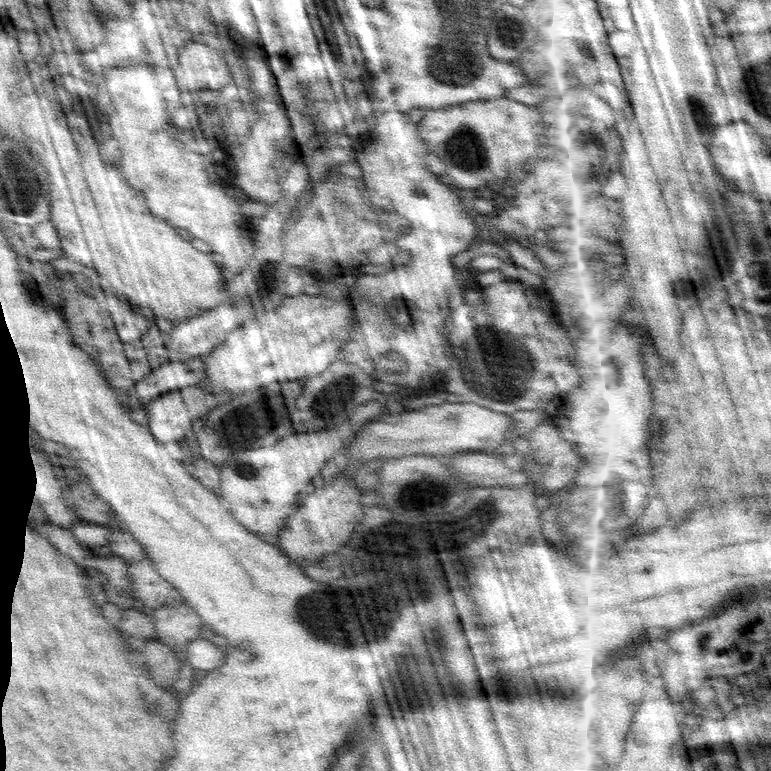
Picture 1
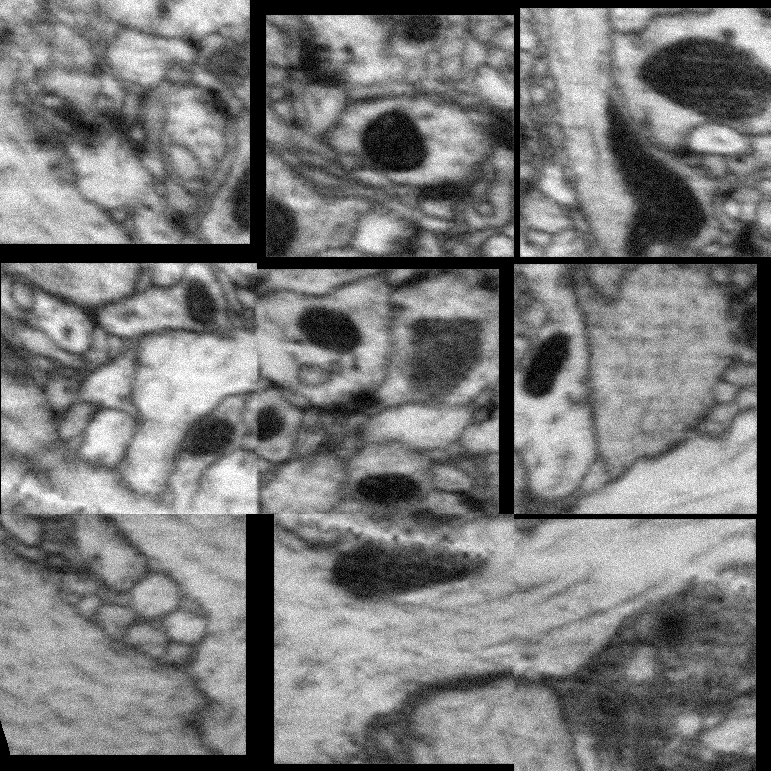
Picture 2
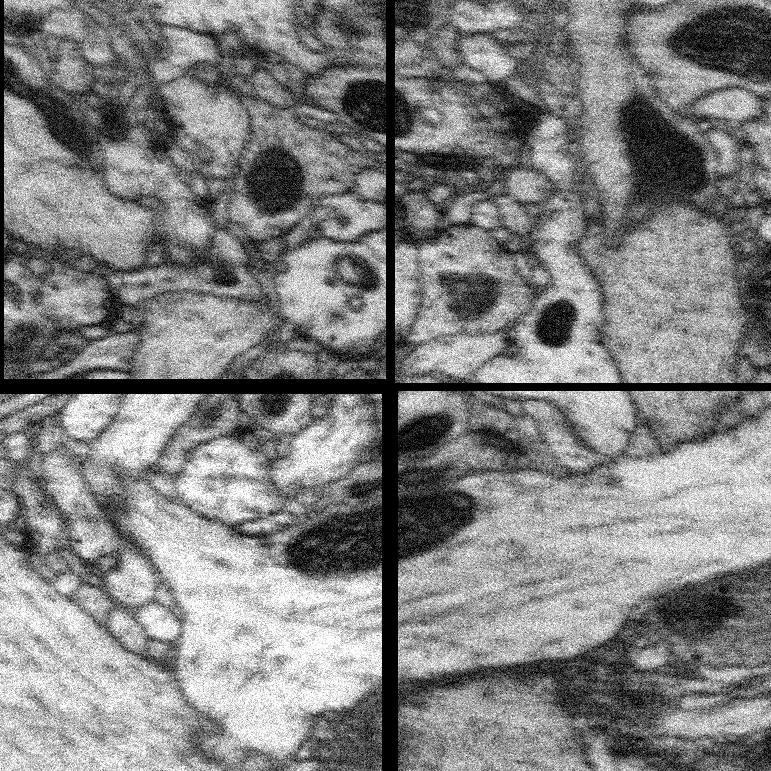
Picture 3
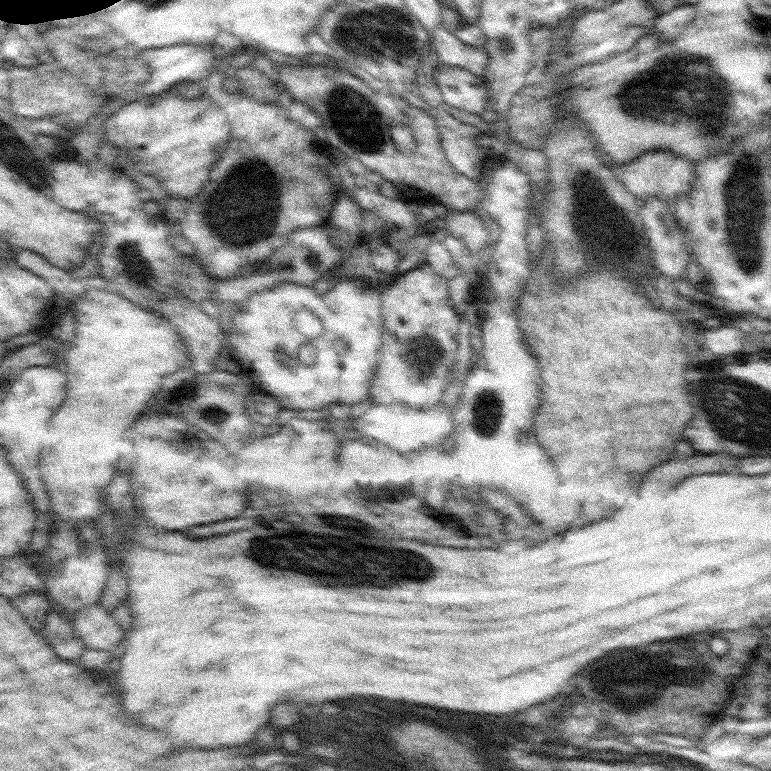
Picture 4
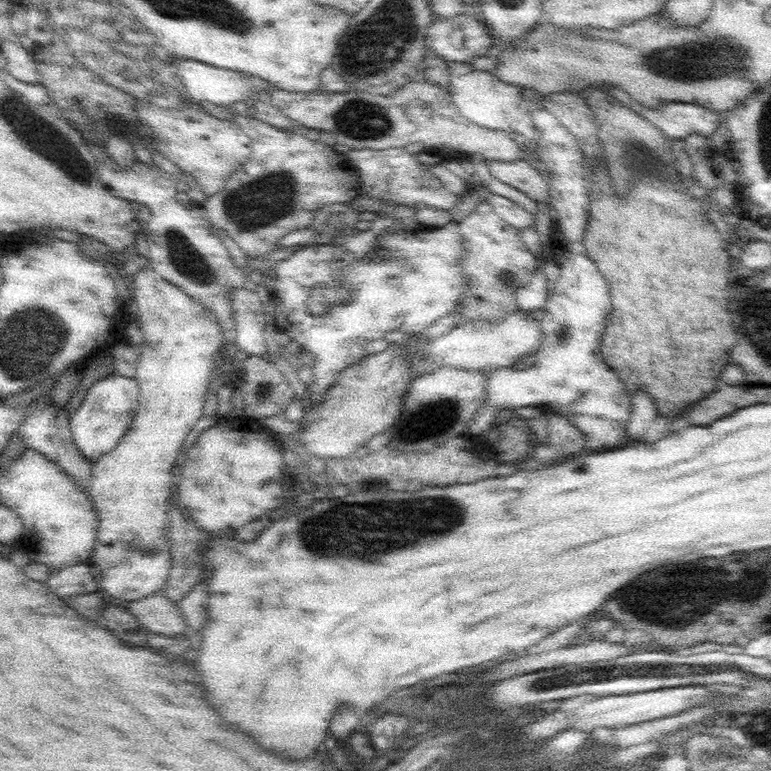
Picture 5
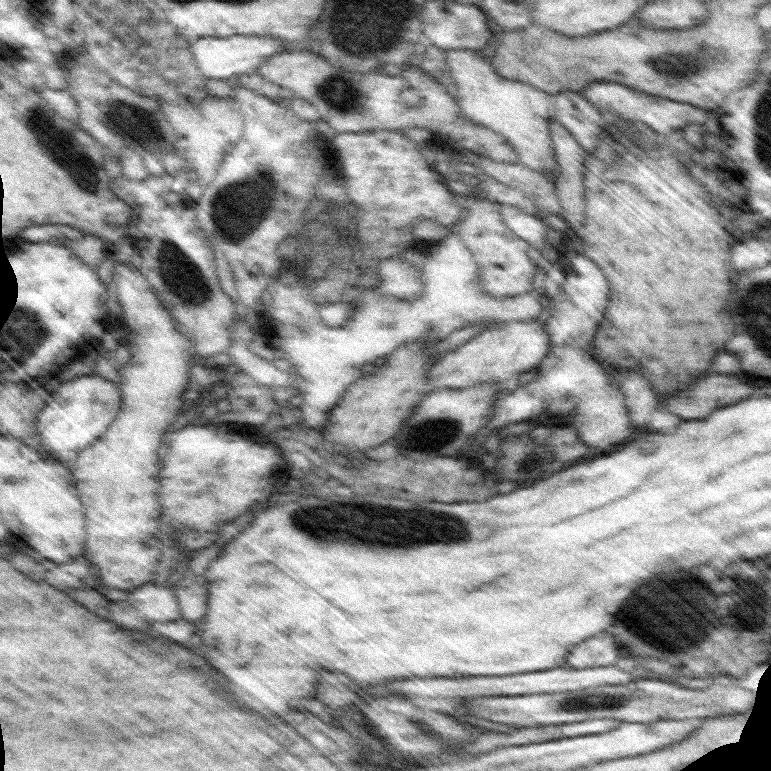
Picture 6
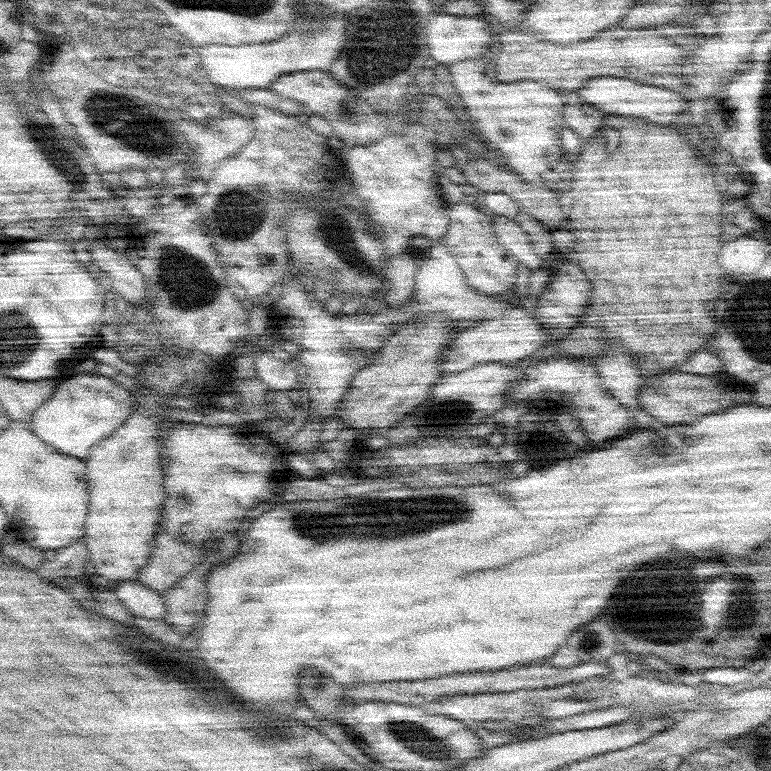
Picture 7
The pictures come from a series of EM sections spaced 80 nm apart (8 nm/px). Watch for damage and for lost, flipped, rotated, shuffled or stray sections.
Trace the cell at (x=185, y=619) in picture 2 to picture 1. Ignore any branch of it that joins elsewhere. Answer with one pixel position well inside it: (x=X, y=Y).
(x=204, y=656)

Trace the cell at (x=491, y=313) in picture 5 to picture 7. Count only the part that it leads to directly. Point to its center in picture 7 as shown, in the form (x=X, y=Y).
(x=489, y=267)

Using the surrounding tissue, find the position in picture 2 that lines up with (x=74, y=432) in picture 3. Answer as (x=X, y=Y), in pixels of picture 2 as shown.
(x=88, y=467)

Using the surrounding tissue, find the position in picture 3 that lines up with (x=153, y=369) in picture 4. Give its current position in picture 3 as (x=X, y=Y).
(x=216, y=355)

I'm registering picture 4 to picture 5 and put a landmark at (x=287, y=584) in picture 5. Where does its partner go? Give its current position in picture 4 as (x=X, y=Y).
(x=226, y=583)

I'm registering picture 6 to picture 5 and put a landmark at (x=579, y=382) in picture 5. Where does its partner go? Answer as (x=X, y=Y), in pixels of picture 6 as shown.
(x=576, y=390)

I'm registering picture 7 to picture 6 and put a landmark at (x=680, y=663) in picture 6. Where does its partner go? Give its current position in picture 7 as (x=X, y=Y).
(x=673, y=656)

